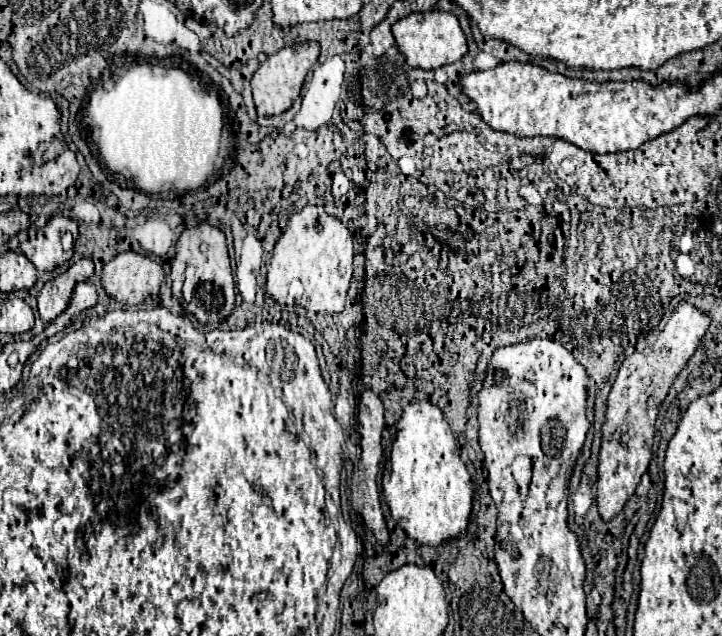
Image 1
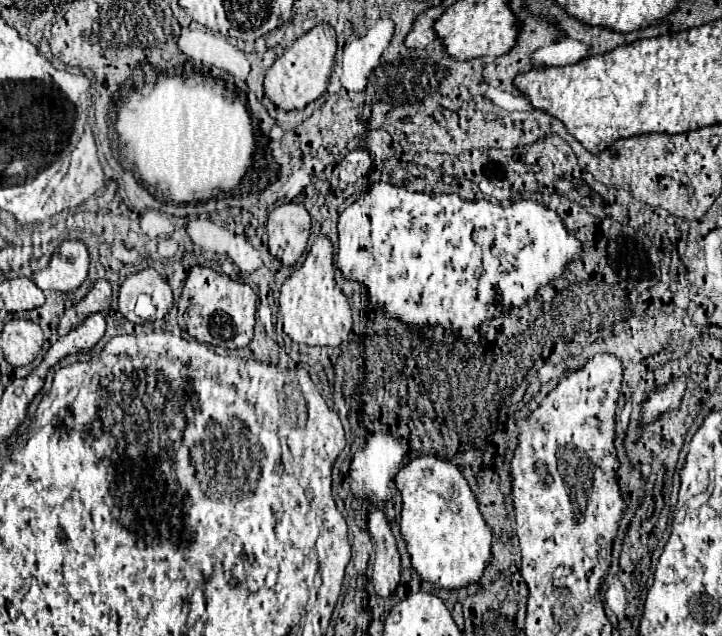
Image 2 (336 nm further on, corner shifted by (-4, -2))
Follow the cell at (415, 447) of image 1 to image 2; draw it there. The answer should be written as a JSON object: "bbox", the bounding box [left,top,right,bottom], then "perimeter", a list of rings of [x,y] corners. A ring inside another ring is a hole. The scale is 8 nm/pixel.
{"bbox":[394,454,492,590],"perimeter":[[[418,454],[394,480],[402,494],[400,532],[418,576],[448,590],[478,582],[492,558],[492,530],[486,526],[476,496],[458,466],[434,454]]]}

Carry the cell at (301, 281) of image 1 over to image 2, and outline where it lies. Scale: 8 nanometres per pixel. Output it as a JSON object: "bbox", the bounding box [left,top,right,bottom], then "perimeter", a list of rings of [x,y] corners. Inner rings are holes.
{"bbox":[280,236,352,346],"perimeter":[[[318,236],[306,260],[296,268],[280,288],[280,314],[284,318],[284,332],[298,344],[308,346],[338,346],[352,330],[352,308],[348,296],[336,282],[332,262],[332,242],[328,236]]]}

